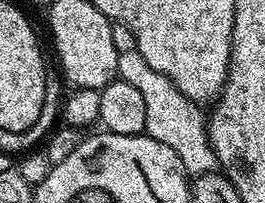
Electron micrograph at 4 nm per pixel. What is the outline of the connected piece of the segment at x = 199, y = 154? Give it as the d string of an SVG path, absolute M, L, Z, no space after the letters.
M136 50L120 54L116 75L119 79L130 82L130 86L135 86L142 93L146 106L144 132L150 138L170 146L170 150L174 150L174 154L182 158L182 166L189 177L195 178L207 172L217 171L218 165L208 137L206 116L205 113L200 113L203 111L199 105L190 98L186 98L186 94L182 94L182 90L178 90L174 82L166 78L166 74L160 74L158 70L154 70L154 66L150 66L150 62L146 62L146 58L142 58L142 54Z

